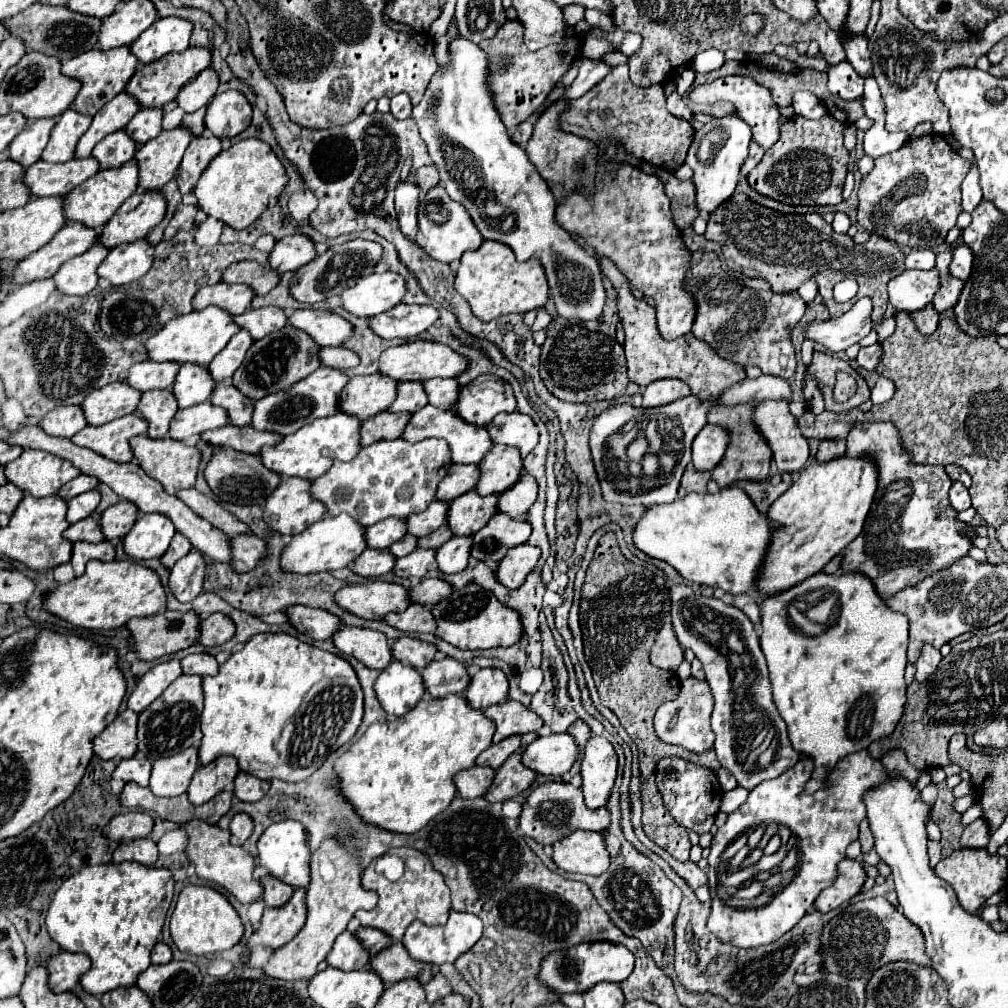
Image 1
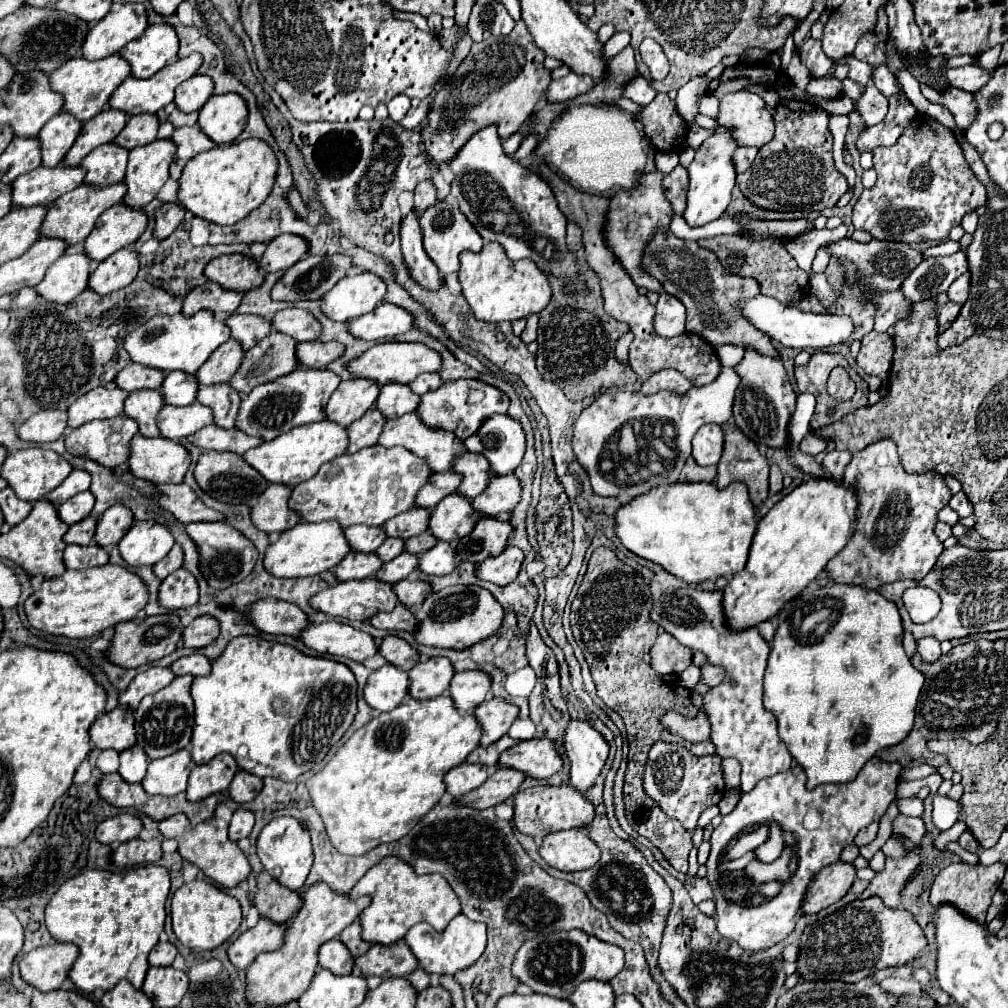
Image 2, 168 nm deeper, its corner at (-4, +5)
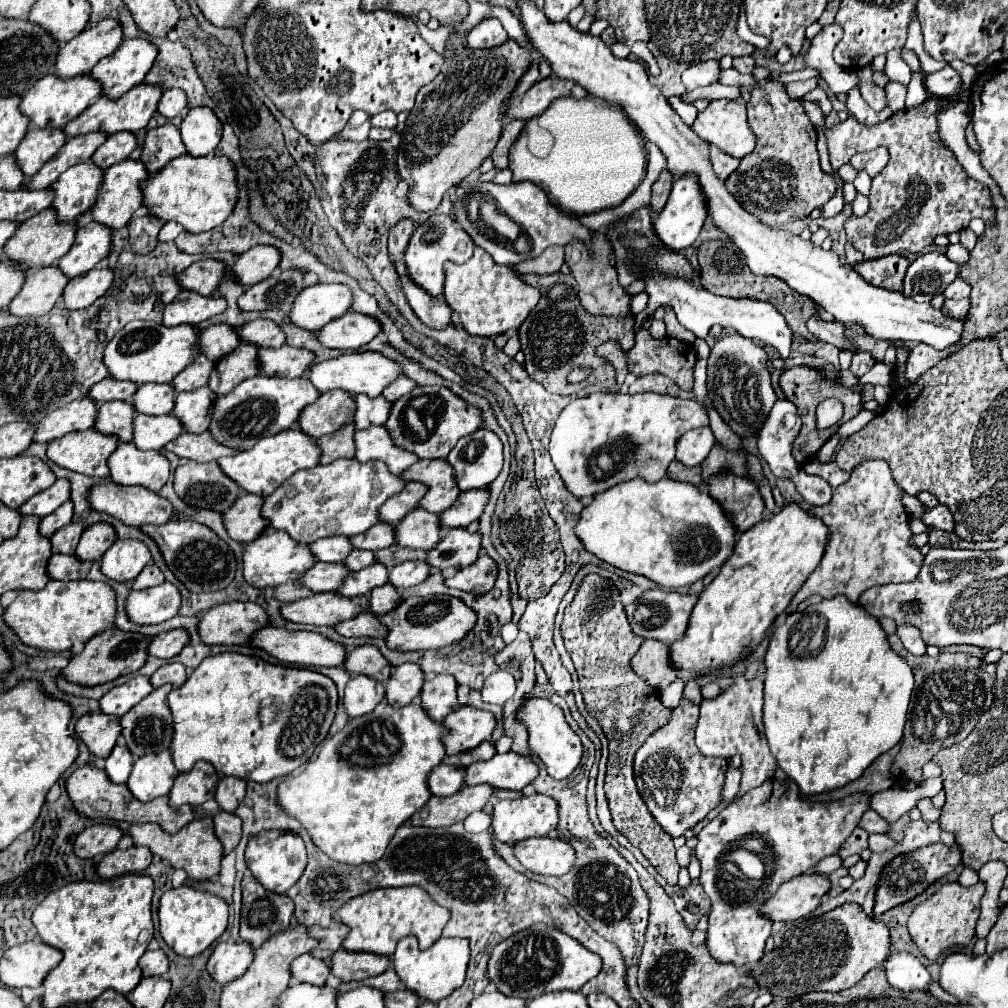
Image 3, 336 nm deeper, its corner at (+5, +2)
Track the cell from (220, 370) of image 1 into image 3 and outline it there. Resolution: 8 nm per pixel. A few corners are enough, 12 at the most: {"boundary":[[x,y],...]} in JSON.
{"boundary":[[197,356],[171,386],[175,392],[197,390],[207,384],[215,364]]}

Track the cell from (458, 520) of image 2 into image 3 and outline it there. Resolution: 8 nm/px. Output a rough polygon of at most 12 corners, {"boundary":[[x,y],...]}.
{"boundary":[[411,510],[395,526],[395,542],[431,550],[441,540],[437,514]]}

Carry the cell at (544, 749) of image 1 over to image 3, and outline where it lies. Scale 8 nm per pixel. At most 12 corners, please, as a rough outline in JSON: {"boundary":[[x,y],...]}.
{"boundary":[[495,754],[467,766],[465,786],[519,792],[539,774],[531,758]]}

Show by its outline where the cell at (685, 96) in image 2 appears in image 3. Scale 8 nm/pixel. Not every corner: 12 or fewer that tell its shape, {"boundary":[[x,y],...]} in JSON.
{"boundary":[[719,60],[689,66],[683,72],[687,92],[719,82]]}

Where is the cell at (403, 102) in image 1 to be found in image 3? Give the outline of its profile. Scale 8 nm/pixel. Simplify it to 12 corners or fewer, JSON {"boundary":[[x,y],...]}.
{"boundary":[[391,110],[371,116],[373,128],[397,128],[397,114]]}

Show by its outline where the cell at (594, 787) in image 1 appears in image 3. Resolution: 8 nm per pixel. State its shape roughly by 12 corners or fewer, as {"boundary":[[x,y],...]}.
{"boundary":[[529,696],[515,718],[531,756],[557,780],[571,776],[583,748],[561,708]]}

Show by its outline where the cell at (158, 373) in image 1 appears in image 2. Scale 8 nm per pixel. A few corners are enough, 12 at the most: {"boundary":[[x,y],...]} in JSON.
{"boundary":[[130,363],[116,375],[116,385],[132,393],[160,389],[164,373]]}

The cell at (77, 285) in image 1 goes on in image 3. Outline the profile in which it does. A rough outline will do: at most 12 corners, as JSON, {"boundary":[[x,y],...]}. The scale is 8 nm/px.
{"boundary":[[55,266],[27,272],[13,316],[47,314],[67,276]]}

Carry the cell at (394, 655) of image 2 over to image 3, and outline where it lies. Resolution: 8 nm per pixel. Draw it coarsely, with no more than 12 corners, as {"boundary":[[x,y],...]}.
{"boundary":[[369,644],[347,652],[343,668],[381,684],[391,670]]}

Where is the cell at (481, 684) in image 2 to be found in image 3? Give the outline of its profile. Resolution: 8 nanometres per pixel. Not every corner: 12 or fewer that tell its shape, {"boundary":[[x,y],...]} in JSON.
{"boundary":[[437,674],[421,690],[433,722],[459,708],[455,678]]}

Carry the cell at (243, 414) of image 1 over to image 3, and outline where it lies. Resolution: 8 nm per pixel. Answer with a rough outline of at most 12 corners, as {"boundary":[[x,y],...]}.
{"boundary":[[203,386],[175,396],[173,416],[187,432],[211,422],[213,392]]}

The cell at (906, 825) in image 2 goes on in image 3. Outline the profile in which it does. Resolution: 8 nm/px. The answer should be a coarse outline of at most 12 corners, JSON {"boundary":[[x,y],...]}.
{"boundary":[[865,810],[859,826],[867,832],[887,832],[887,822]]}

